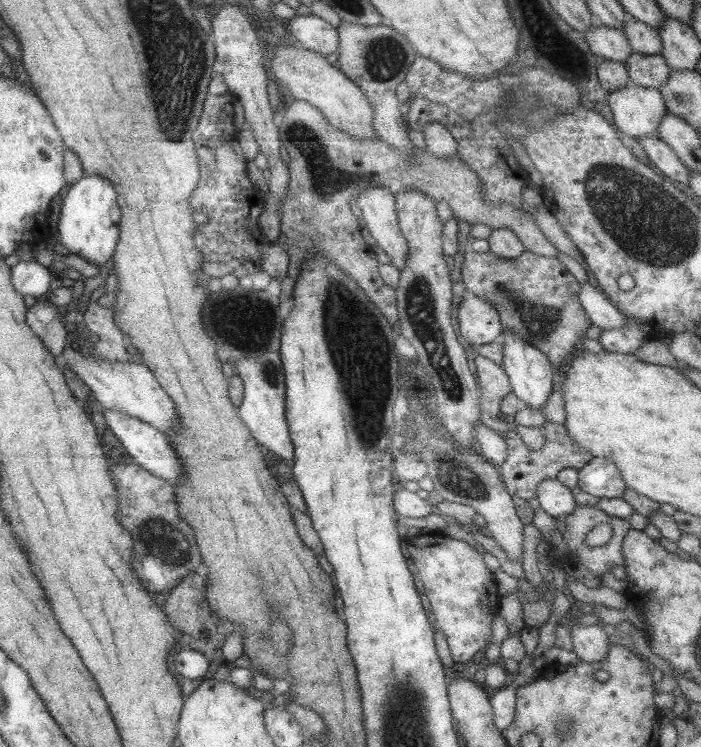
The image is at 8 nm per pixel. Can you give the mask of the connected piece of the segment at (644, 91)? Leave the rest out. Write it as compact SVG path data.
M627 82L623 88L607 93L607 102L612 114L611 123L635 139L656 135L662 114L667 111L657 88L643 88Z

